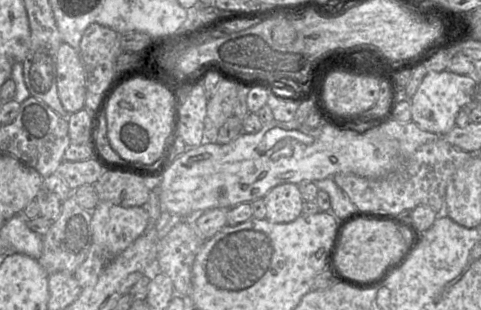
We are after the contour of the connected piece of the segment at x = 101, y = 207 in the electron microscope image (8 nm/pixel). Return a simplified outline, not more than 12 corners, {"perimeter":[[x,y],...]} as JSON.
{"perimeter":[[100,201],[92,244],[73,273],[93,286],[149,226],[143,207]]}

